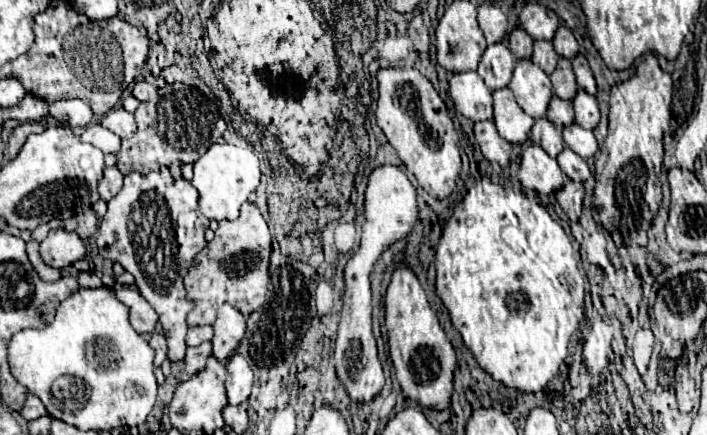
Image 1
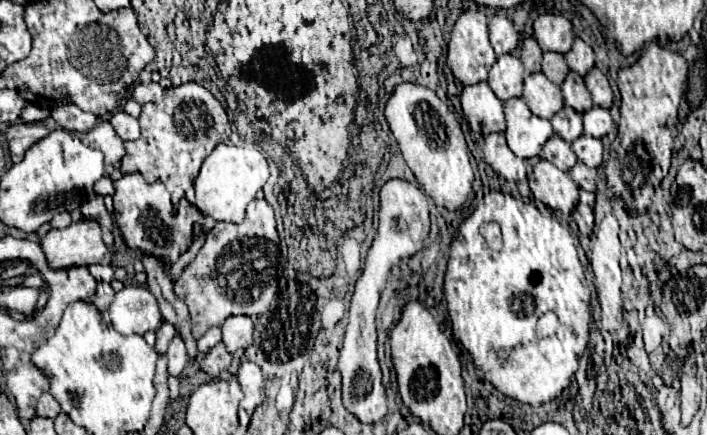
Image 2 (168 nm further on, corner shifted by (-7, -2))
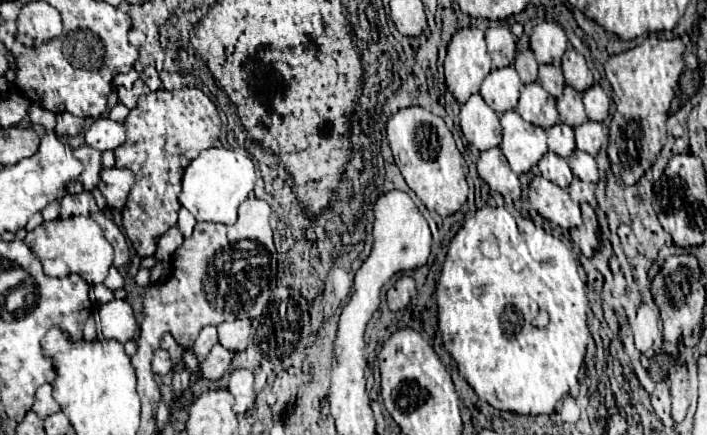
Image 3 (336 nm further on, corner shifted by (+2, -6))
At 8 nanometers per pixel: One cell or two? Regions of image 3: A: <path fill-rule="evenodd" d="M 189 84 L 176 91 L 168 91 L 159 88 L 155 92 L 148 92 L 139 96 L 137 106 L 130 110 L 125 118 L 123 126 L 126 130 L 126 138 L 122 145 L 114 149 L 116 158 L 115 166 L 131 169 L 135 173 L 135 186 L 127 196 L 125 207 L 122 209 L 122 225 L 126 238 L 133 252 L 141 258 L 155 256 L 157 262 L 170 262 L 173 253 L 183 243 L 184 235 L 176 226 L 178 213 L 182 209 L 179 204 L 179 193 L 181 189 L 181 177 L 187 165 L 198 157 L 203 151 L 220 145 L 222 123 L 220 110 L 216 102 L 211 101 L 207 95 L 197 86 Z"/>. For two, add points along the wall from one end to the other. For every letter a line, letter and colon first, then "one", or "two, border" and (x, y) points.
A: two, border (175, 226), (171, 226), (156, 241), (154, 255)

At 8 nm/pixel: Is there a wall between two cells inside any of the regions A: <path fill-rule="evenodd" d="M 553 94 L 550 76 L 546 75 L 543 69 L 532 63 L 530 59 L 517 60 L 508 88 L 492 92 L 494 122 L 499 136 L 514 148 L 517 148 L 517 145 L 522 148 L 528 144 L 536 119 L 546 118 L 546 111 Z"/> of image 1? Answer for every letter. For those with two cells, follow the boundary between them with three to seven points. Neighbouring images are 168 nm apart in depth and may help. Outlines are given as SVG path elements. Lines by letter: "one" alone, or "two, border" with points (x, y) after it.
A: two, border (508, 87), (516, 102), (535, 120)

